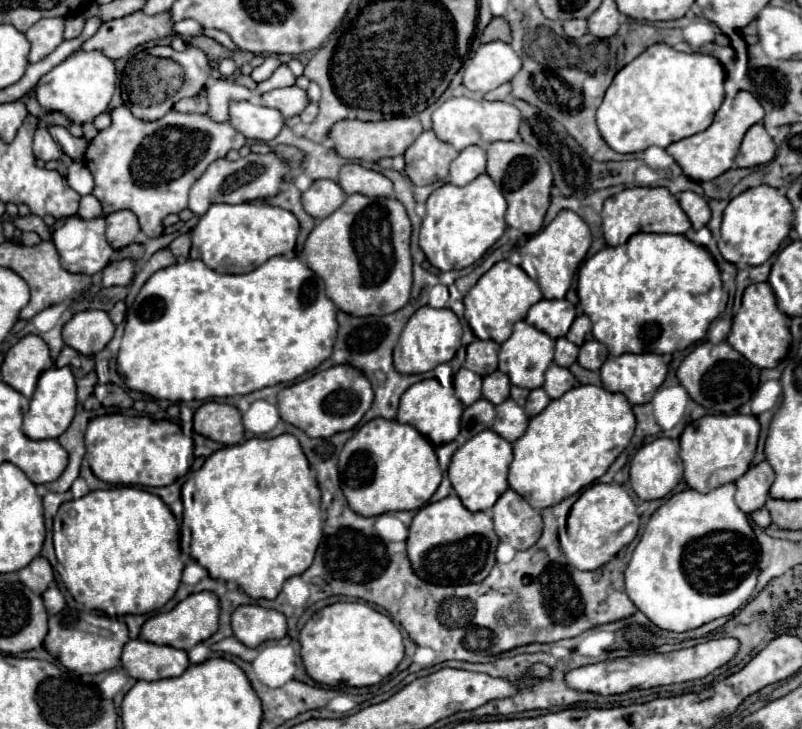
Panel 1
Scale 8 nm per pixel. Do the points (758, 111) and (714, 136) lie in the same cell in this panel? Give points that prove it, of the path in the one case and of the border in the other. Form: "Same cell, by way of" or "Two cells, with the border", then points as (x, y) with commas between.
Same cell, by way of (716, 136)

